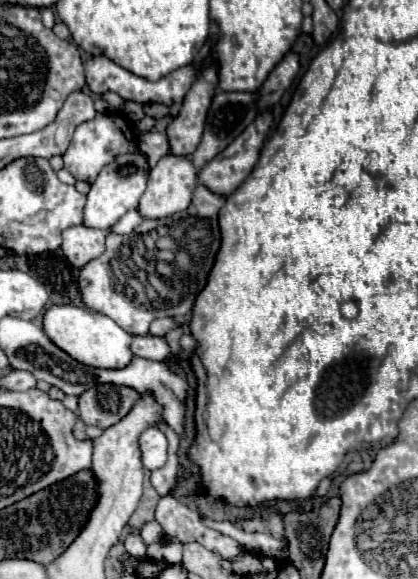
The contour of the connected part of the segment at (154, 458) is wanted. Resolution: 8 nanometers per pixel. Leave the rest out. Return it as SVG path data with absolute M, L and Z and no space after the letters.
M148 428L140 434L138 438L140 444L140 452L142 452L142 464L148 470L156 470L162 468L166 462L166 450L168 450L168 442L166 436L158 430L158 428Z

